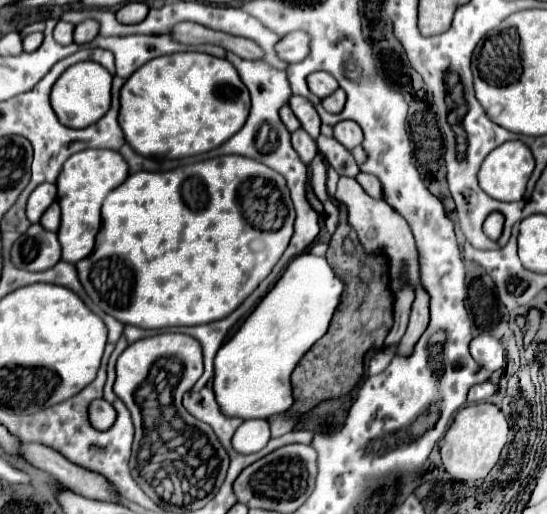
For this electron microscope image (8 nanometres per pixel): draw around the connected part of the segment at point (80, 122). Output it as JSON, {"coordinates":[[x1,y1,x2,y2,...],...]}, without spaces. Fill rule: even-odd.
{"coordinates":[[78,62,70,66,52,88,52,108,58,120,70,128,86,128,96,124,110,110,110,90,112,90,112,74,100,66,98,62]]}

